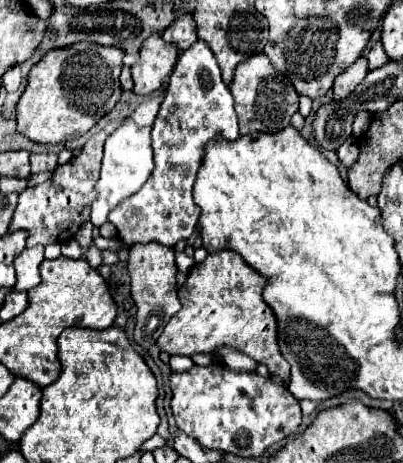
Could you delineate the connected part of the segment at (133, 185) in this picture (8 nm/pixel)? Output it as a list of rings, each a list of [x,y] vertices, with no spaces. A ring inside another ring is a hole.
[[[124,119],[124,123],[106,139],[104,145],[104,161],[100,169],[100,181],[96,185],[98,199],[92,205],[92,223],[96,227],[106,223],[112,207],[122,203],[126,197],[134,195],[146,183],[146,177],[152,173],[152,169],[154,159],[152,159],[150,127],[138,127],[132,119]]]

